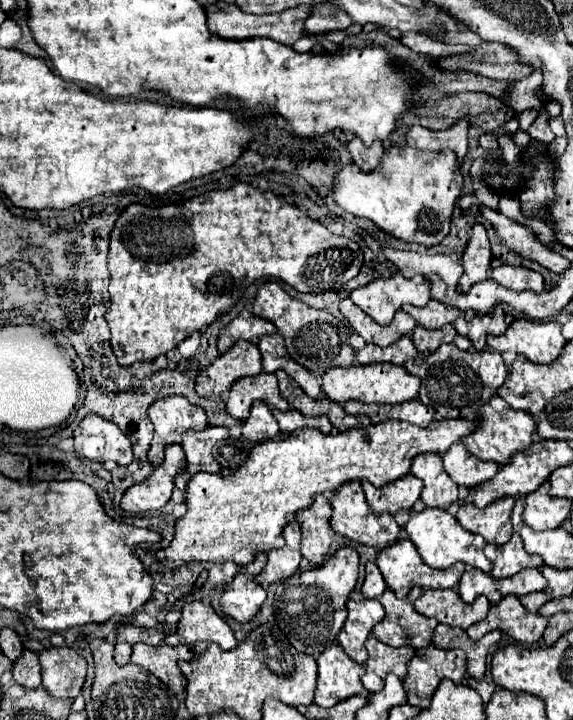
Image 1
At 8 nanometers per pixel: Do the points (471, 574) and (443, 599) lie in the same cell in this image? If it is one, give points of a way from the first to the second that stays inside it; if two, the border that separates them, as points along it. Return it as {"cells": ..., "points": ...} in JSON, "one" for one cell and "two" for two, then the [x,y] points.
{"cells":"two","points":[[457,589],[463,602],[467,602],[467,604],[472,604],[479,596],[484,596],[489,599],[492,605]]}

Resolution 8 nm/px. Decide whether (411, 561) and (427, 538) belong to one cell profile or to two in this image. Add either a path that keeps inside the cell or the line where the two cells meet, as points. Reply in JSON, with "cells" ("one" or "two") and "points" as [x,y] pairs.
{"cells":"two","points":[[410,539],[415,544],[416,551],[421,555],[423,562],[431,568],[446,570],[456,563],[463,563],[467,567]]}

